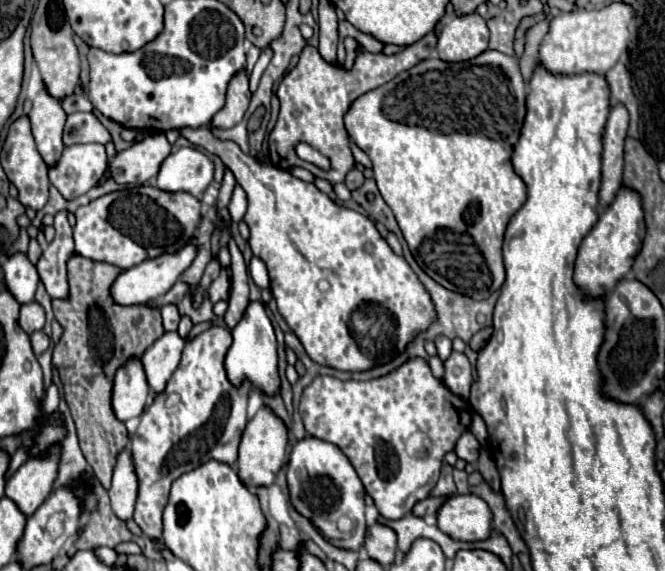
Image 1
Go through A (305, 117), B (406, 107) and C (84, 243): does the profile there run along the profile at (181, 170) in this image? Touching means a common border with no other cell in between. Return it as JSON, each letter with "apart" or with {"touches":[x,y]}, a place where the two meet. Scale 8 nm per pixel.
{"A":"apart","B":"apart","C":{"touches":[176,191]}}

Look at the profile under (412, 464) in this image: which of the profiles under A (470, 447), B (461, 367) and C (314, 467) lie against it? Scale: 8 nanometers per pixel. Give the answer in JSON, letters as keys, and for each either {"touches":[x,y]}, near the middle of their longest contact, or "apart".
{"A":{"touches":[459,438]},"B":{"touches":[453,392]},"C":{"touches":[343,455]}}

